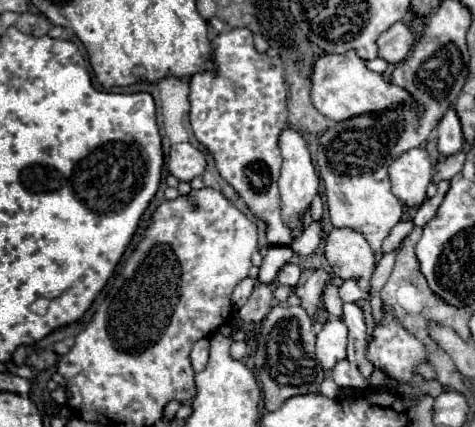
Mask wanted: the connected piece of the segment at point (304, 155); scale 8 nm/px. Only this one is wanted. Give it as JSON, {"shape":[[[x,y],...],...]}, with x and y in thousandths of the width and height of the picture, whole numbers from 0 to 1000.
{"shape":[[[611,295],[598,300],[594,314],[589,314],[589,328],[585,328],[585,342],[589,342],[594,370],[598,370],[589,422],[585,422],[589,459],[594,459],[594,506],[598,506],[598,515],[611,529],[627,529],[632,501],[653,482],[657,464],[669,454],[674,422],[669,422],[669,407],[665,407],[665,398],[657,389],[657,370],[653,370],[653,351],[648,351],[644,323],[632,309],[623,309]]]}

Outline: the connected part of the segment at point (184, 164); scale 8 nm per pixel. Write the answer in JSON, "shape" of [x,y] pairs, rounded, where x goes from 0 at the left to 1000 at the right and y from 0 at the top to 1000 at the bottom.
{"shape":[[[383,333],[383,337],[358,342],[358,365],[354,365],[349,389],[358,407],[371,412],[375,422],[400,426],[408,412],[421,412],[429,403],[434,370],[417,347],[408,347],[396,333]]]}

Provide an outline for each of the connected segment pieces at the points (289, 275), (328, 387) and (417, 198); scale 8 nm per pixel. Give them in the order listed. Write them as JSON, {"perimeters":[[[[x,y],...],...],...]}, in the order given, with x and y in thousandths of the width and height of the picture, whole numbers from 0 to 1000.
{"perimeters":[[[[598,618],[594,628],[589,628],[589,637],[585,637],[585,651],[581,651],[581,660],[585,665],[598,665],[598,670],[623,670],[627,665],[627,656],[632,656],[632,628],[623,623],[623,618]]],[[[695,878],[684,883],[672,911],[672,918],[682,923],[691,932],[709,932],[714,916],[716,911],[709,902],[705,902],[705,895]]],[[[893,347],[851,356],[821,389],[825,450],[859,487],[880,487],[897,468],[897,440],[909,422],[909,379]]]]}

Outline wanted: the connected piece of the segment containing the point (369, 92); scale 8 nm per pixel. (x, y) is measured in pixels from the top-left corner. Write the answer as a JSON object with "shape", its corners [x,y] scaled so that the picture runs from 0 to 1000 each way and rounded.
{"shape":[[[749,122],[724,126],[678,126],[665,136],[653,173],[653,230],[661,253],[703,286],[720,286],[737,272],[754,272],[762,262],[808,262],[817,253],[834,253],[842,239],[863,239],[867,225],[838,201],[817,197],[804,173],[779,169],[766,155],[766,141],[754,136]]]}

